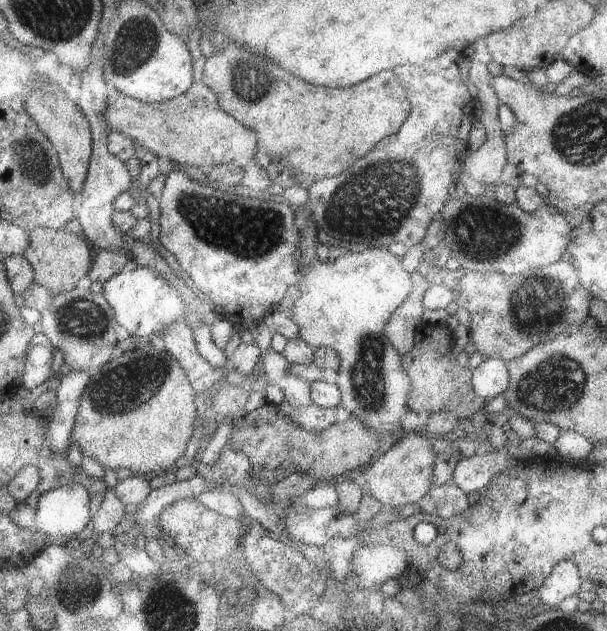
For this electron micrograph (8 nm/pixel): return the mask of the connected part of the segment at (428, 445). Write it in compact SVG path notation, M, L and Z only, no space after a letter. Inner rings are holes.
M423 432L421 434L407 434L401 442L397 442L387 454L383 454L367 472L367 482L371 494L383 502L383 506L401 508L413 502L419 502L433 486L433 466L435 466L435 450L432 437Z

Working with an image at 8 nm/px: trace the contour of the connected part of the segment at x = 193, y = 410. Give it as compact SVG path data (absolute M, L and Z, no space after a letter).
M153 346L147 350L145 348L145 356L151 356L151 358L157 358L161 356L163 362L167 364L167 376L165 376L165 382L161 388L157 388L155 396L141 404L137 410L133 412L121 412L121 414L111 414L111 416L99 416L97 412L89 412L89 404L87 408L83 406L81 402L81 410L79 410L79 416L77 416L77 426L73 430L73 440L81 446L83 454L85 456L91 456L95 460L99 460L105 468L111 468L111 470L117 470L117 468L129 468L129 470L135 470L135 472L141 472L141 474L149 474L149 472L165 472L169 470L185 452L187 452L187 442L193 438L195 434L195 420L197 420L197 404L195 404L195 398L197 398L197 392L193 390L185 370L181 368L181 364L175 360L167 350L153 350Z

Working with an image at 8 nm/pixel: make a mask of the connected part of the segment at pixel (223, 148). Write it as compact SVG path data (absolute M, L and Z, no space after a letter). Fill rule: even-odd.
M197 82L187 94L163 104L147 104L121 91L119 94L109 104L109 124L115 130L131 136L135 142L143 144L153 154L161 158L167 156L179 164L197 168L215 164L235 164L247 168L255 164L257 134L221 110L217 94L203 82Z

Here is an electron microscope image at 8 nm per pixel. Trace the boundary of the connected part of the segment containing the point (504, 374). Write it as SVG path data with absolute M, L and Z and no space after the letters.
M483 359L483 362L473 370L472 384L475 393L490 401L504 394L511 384L507 363L499 359Z

